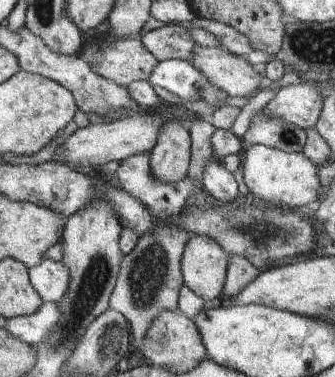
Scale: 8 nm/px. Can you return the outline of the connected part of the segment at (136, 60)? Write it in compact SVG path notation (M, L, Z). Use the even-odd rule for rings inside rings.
M107 37L103 41L85 43L80 55L97 74L126 87L136 81L149 80L153 70L160 63L157 57L145 47L143 40L131 39L131 37L114 40Z

